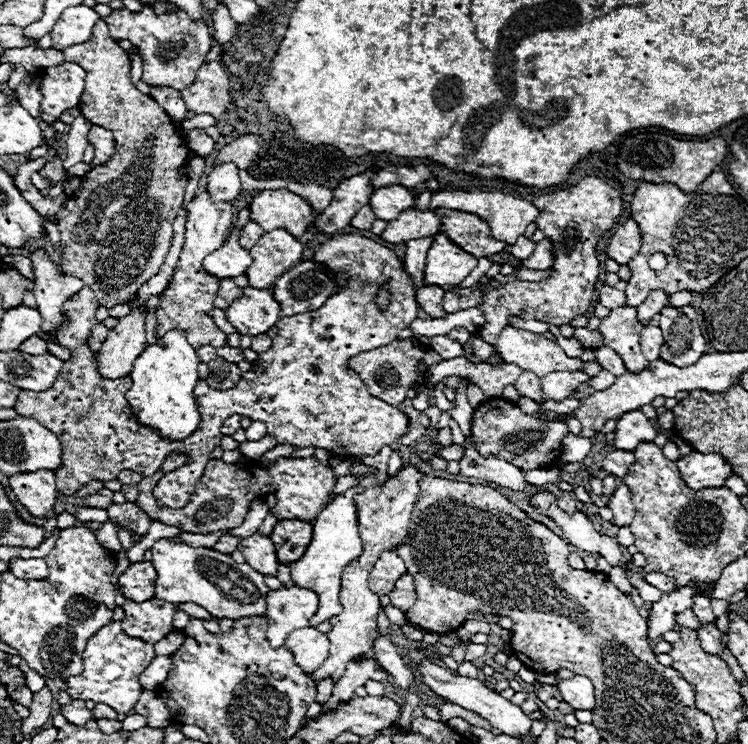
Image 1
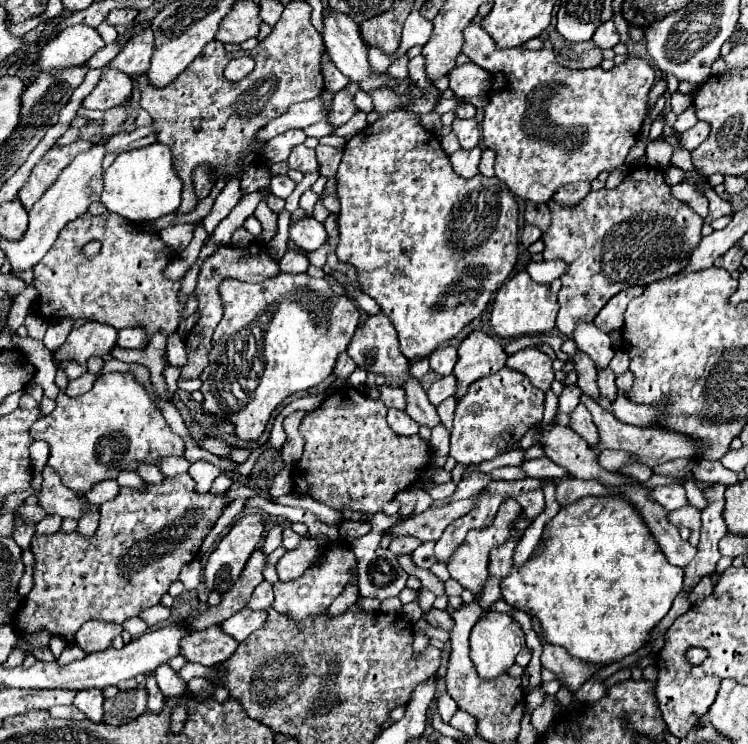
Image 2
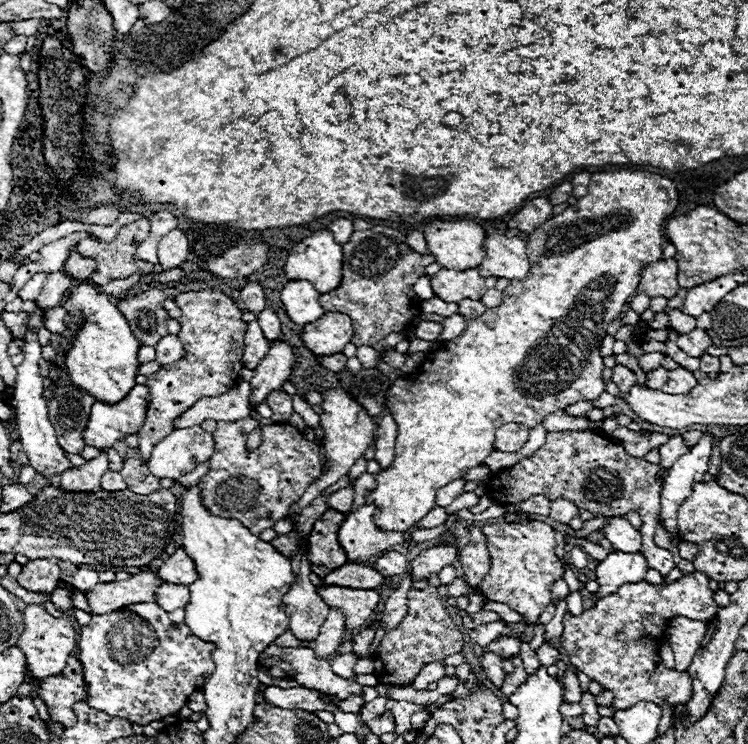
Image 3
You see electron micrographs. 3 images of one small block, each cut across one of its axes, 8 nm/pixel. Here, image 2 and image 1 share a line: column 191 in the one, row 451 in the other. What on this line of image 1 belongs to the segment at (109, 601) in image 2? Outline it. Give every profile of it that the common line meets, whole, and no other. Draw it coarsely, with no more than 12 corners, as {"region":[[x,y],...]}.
{"region":[[490,398],[474,410],[472,442],[522,470],[554,466],[566,422],[536,420]]}

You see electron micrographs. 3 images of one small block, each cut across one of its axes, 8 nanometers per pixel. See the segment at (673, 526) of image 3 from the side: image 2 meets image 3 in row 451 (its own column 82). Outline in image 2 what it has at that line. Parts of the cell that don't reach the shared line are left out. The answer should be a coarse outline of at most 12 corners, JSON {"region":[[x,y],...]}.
{"region":[[98,688],[80,690],[74,706],[92,722],[104,720],[104,696]]}

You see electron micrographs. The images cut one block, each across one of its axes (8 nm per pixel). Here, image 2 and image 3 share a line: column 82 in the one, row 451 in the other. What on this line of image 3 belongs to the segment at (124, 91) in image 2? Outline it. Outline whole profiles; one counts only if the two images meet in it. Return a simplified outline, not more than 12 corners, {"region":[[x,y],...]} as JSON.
{"region":[[108,456],[62,472],[60,488],[68,492],[98,492],[108,470]]}

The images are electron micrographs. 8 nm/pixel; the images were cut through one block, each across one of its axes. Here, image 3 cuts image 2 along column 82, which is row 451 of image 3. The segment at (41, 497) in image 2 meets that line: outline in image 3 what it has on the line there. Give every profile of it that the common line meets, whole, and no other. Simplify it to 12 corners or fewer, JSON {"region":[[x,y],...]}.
{"region":[[524,424],[496,430],[494,450],[516,452],[526,444]]}

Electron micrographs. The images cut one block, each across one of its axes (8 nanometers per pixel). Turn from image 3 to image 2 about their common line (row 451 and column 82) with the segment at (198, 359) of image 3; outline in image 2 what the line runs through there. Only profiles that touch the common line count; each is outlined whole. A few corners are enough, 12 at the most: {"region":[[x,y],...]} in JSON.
{"region":[[76,140],[68,146],[52,146],[34,166],[18,196],[30,210],[48,184],[80,152],[94,144]]}

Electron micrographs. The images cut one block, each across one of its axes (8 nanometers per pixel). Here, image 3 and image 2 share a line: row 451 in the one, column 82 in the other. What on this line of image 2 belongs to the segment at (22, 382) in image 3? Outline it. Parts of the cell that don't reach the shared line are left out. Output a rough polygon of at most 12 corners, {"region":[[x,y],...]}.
{"region":[[86,24],[64,28],[42,48],[38,66],[78,66],[104,40]]}

